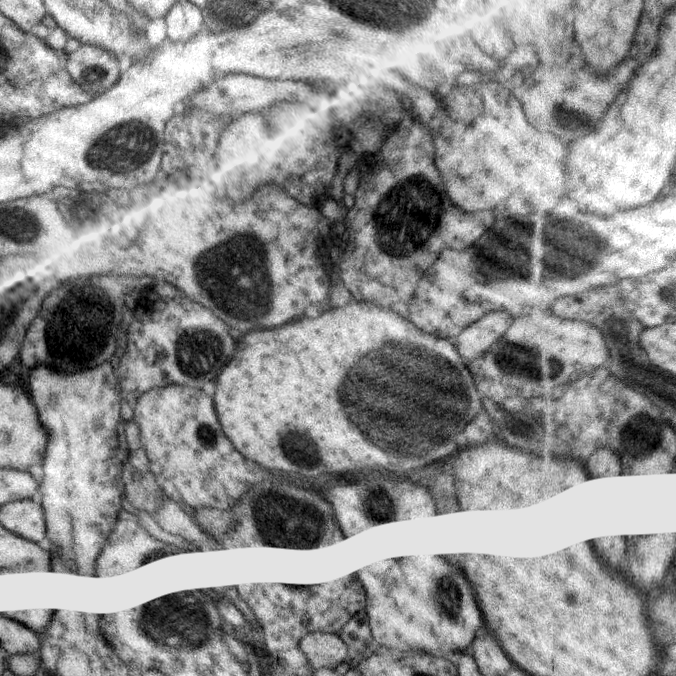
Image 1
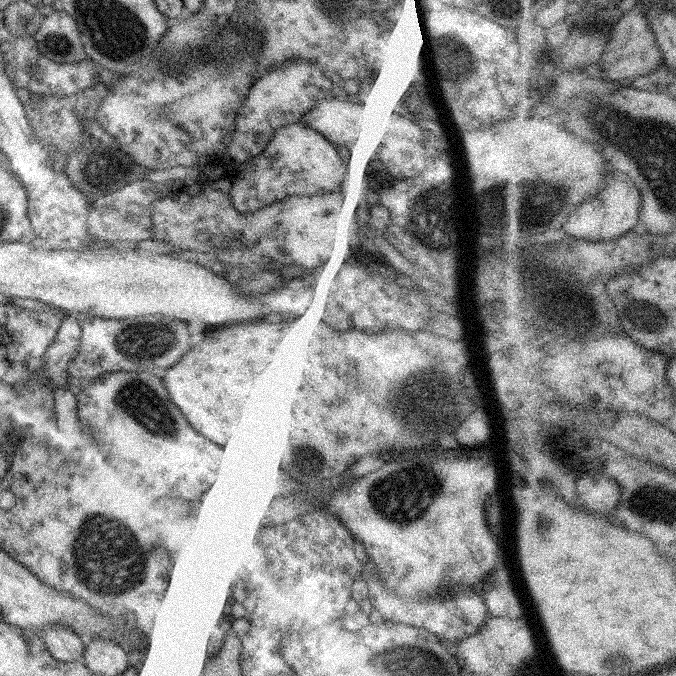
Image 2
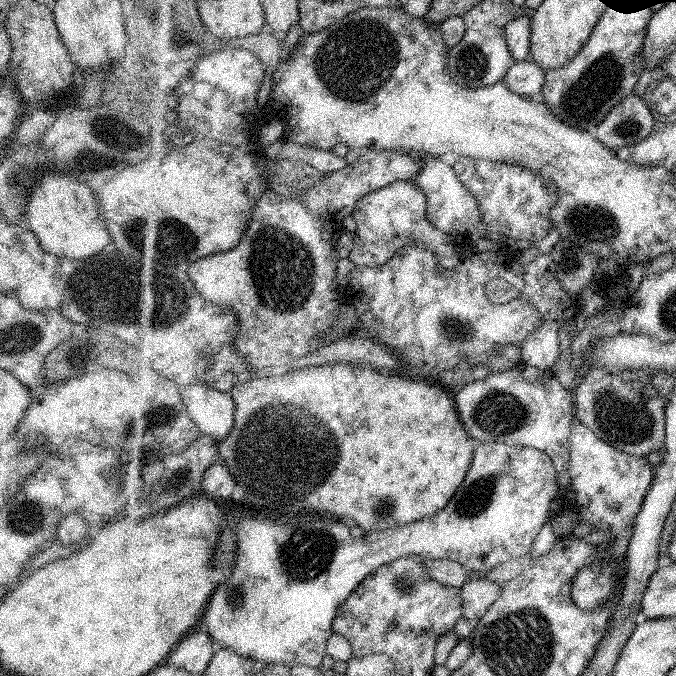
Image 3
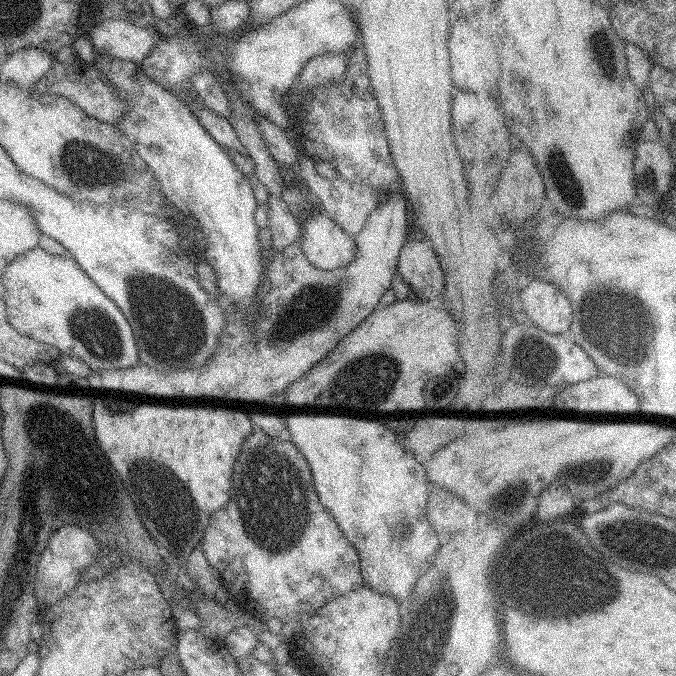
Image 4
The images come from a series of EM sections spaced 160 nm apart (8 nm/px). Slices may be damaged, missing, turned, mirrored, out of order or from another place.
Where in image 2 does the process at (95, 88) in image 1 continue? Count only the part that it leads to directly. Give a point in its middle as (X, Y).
(56, 40)

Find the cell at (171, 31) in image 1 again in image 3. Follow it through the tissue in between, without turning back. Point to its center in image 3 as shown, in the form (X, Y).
(527, 79)

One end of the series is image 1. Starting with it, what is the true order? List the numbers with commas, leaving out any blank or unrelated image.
1, 3, 2, 4

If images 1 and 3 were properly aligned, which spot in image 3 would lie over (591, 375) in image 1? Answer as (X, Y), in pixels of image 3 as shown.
(87, 446)

